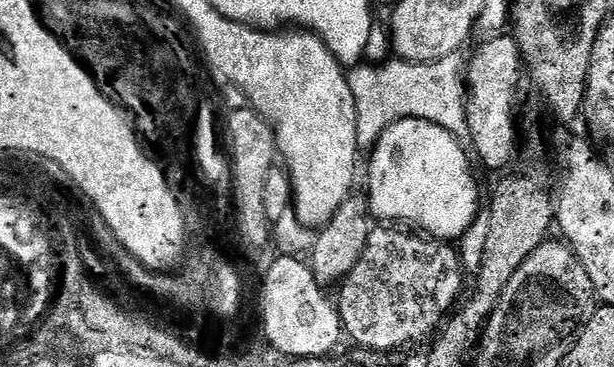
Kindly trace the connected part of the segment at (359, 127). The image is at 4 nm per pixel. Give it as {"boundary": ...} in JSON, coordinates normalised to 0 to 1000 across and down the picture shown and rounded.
{"boundary":[[[754,147],[681,174],[676,166],[638,166],[622,177],[578,180],[565,207],[578,270],[580,376],[586,406],[604,409],[621,368],[648,327],[687,324],[743,368],[754,395],[767,392],[761,322],[761,163]]]}

